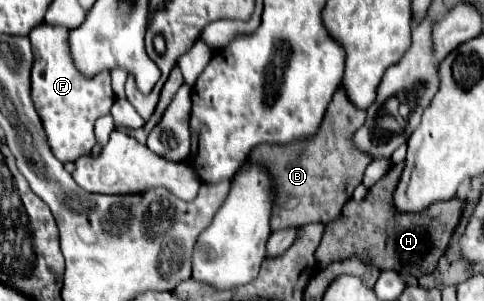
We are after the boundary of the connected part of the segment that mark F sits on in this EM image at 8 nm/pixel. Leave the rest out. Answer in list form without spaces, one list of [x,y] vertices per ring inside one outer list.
[[[43,23],[29,33],[29,39],[35,55],[31,71],[31,91],[35,107],[47,131],[49,147],[61,163],[75,161],[81,155],[91,153],[97,143],[93,125],[101,115],[107,115],[115,103],[109,71],[101,71],[101,75],[93,77],[85,77],[81,71],[77,71],[73,57],[69,55],[69,27]]]

